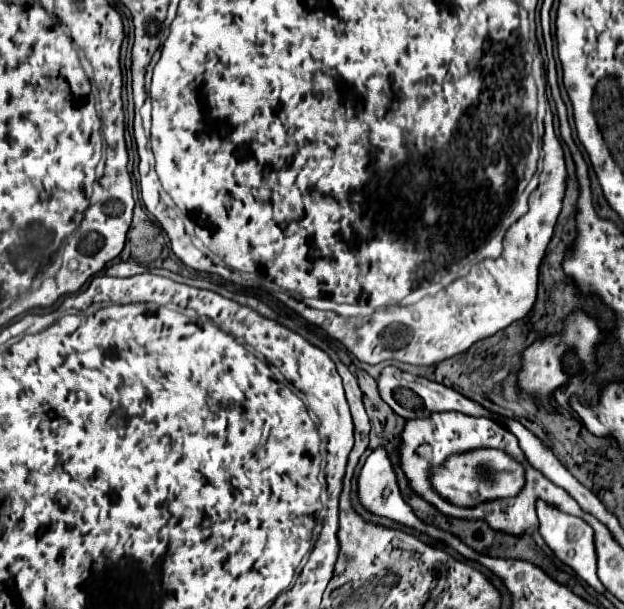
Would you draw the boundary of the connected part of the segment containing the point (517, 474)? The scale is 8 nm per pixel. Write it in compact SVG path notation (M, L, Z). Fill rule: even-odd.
M471 450L467 454L453 454L447 458L439 470L431 476L431 482L439 494L445 494L443 498L461 504L461 506L475 506L475 502L483 502L485 498L507 498L519 494L525 478L523 478L523 466L509 458L501 450Z

